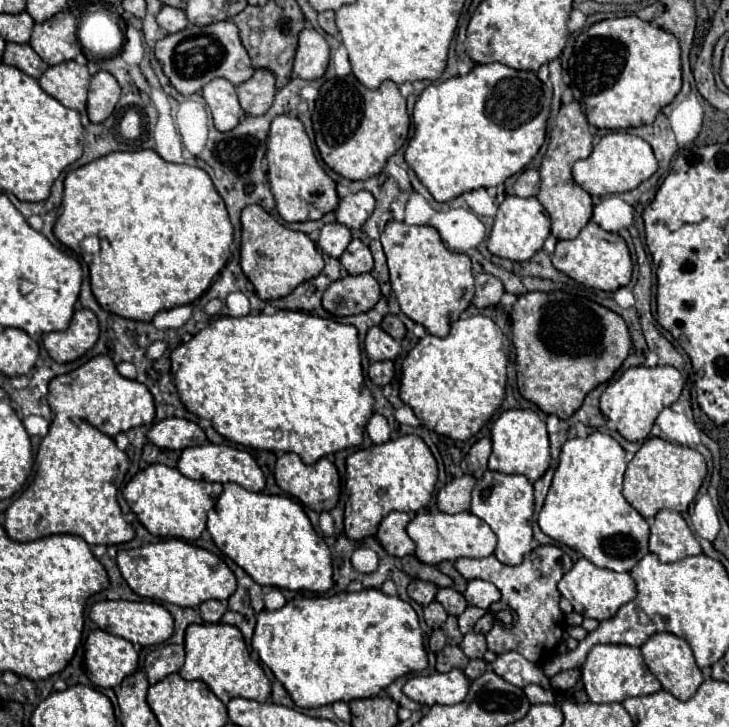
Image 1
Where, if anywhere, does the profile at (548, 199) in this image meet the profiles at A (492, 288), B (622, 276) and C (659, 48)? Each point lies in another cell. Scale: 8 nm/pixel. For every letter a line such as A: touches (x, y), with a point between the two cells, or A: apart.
A: apart
B: touches (578, 233)
C: touches (584, 113)

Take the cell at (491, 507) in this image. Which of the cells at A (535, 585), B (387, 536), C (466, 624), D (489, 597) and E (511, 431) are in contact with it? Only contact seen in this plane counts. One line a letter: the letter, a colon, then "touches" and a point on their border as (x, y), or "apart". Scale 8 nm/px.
A: touches (511, 565)
B: apart
C: apart
D: apart
E: touches (511, 474)

